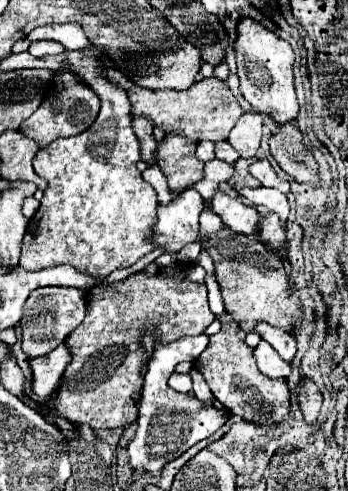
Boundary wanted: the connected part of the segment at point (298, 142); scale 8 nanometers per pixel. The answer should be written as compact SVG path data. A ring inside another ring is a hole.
M296 122L278 126L278 132L270 136L268 144L272 156L286 174L302 184L318 184L318 164L312 152L306 148L304 136Z

